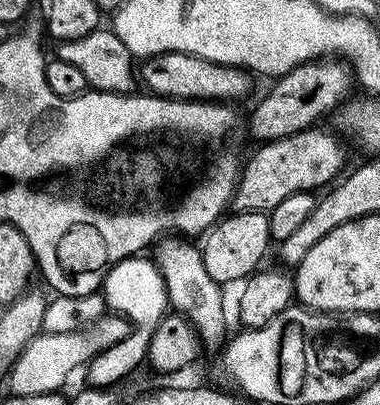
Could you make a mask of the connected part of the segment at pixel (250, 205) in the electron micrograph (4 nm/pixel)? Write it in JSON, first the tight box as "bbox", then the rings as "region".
{"bbox":[233,128,348,212],"region":[[[323,128],[302,130],[293,136],[262,143],[259,151],[248,162],[246,159],[242,163],[239,180],[233,191],[234,209],[270,212],[287,196],[303,191],[315,192],[318,186],[326,187],[334,183],[344,173],[348,147],[338,133],[319,129]]]}

